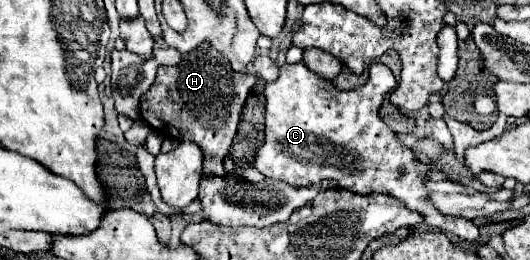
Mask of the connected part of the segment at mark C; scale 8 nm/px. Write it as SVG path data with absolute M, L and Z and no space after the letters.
M303 62L297 64L283 64L279 80L265 86L265 98L267 98L267 112L265 112L265 142L257 150L251 166L257 168L267 178L285 180L293 186L313 186L323 180L333 180L335 188L345 188L349 192L357 194L375 194L383 192L389 196L395 196L401 200L409 210L419 212L423 220L431 228L439 228L441 232L455 234L467 242L475 242L479 238L479 228L461 216L449 216L439 212L429 196L431 192L425 188L429 166L417 158L417 154L405 146L397 134L381 120L379 108L385 98L395 88L395 76L385 64L371 64L369 68L369 80L365 86L359 86L355 90L343 92L333 86L333 82L317 76L311 72Z

